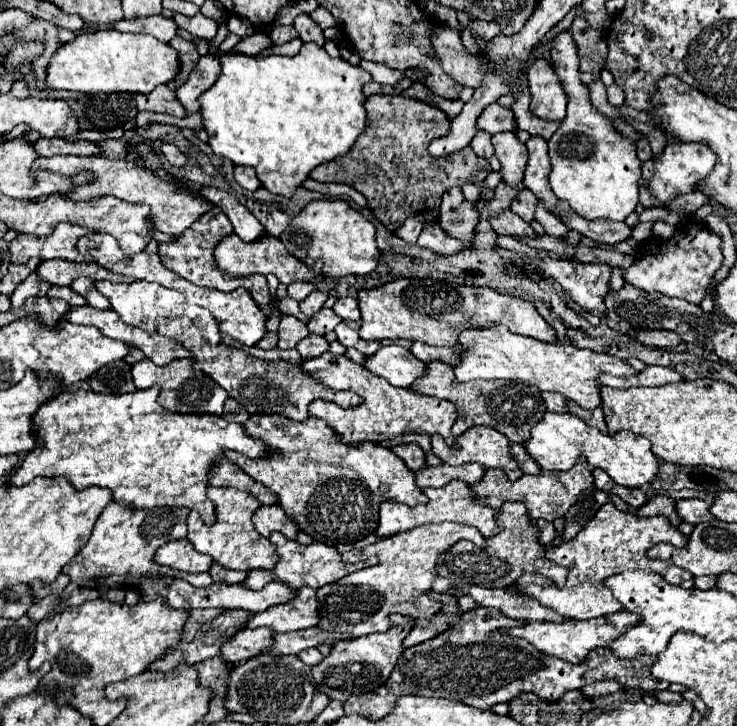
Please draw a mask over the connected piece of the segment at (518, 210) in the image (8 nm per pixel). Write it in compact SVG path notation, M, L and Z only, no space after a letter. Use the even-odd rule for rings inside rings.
M524 188L524 190L518 190L518 196L514 198L510 210L512 210L514 214L518 214L524 222L532 224L534 212L536 212L536 204L538 204L538 198L536 198L528 188Z

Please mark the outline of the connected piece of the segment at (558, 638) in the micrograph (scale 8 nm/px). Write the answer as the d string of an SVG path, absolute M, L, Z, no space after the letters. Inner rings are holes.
M620 612L620 614L610 614L606 618L594 618L594 620L566 620L560 624L554 622L530 622L518 628L512 628L508 634L518 636L528 640L534 648L538 648L540 652L548 654L548 656L556 656L562 658L566 662L572 664L580 664L588 658L588 654L596 648L606 648L608 644L612 644L620 634L624 634L624 630L636 626L636 622L640 622L638 614L632 612Z

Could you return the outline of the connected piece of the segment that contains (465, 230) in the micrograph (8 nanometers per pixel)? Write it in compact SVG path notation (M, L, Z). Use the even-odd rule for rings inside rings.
M453 187L443 194L438 224L444 226L450 236L472 242L478 220L480 214L476 210L476 202L466 200L460 187Z

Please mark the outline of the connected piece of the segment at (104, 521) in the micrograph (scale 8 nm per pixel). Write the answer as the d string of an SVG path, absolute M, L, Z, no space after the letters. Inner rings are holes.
M110 502L106 510L100 514L92 536L88 544L74 556L70 564L62 568L70 576L72 582L76 582L80 588L98 588L106 592L110 586L106 586L108 576L120 576L118 584L112 584L116 588L128 588L134 586L142 592L144 600L152 600L156 594L166 596L168 592L168 578L184 578L194 586L208 586L212 584L210 574L184 574L180 570L172 570L168 566L162 566L154 562L154 552L172 540L186 538L186 518L190 514L190 508L170 508L162 506L156 510L132 510L130 506L120 506L116 502Z

